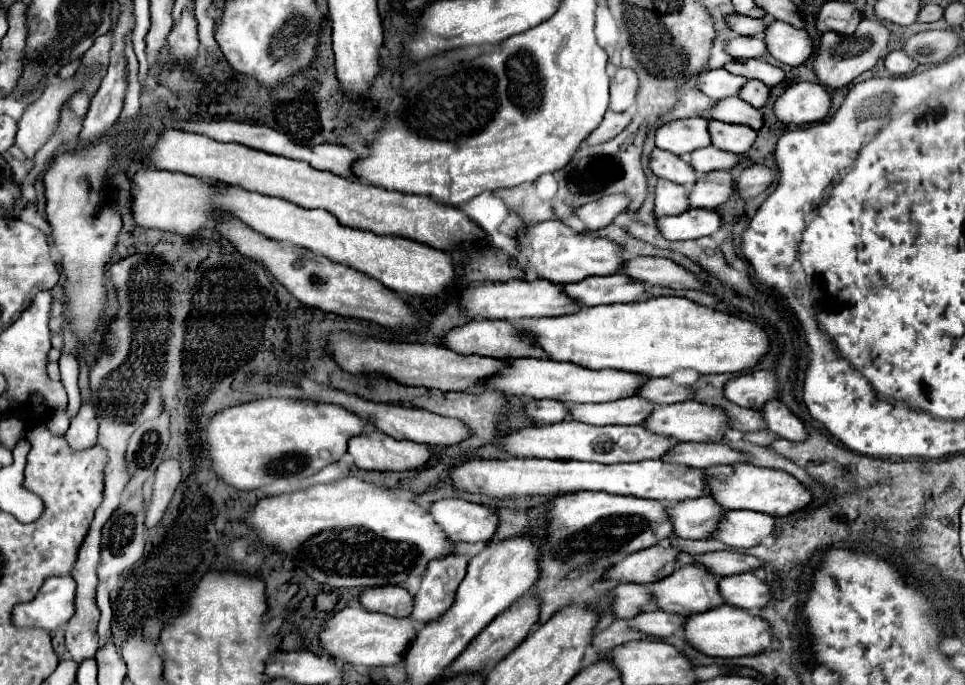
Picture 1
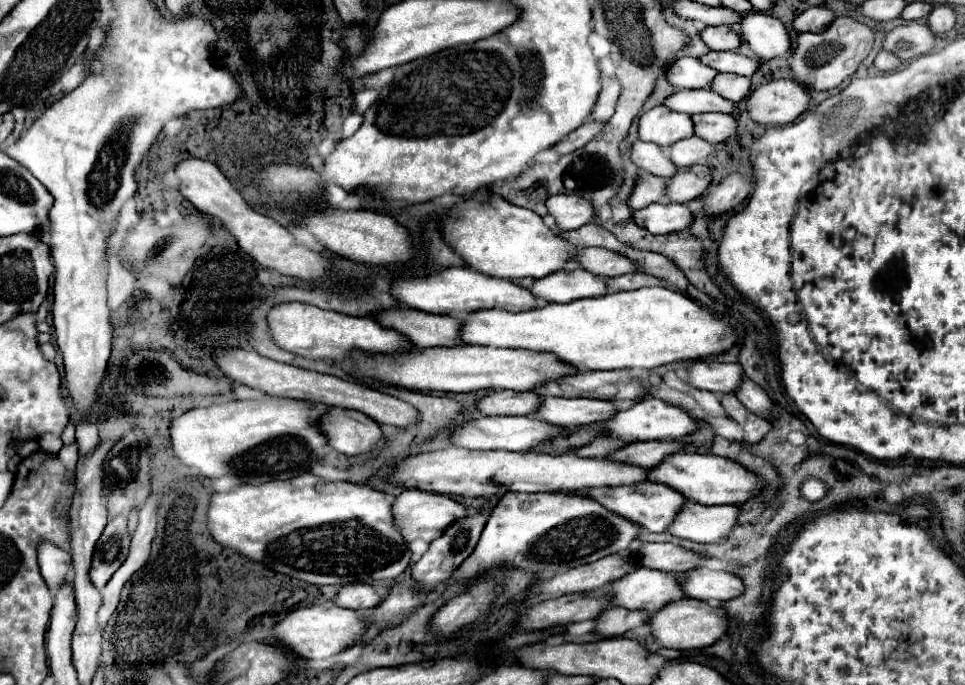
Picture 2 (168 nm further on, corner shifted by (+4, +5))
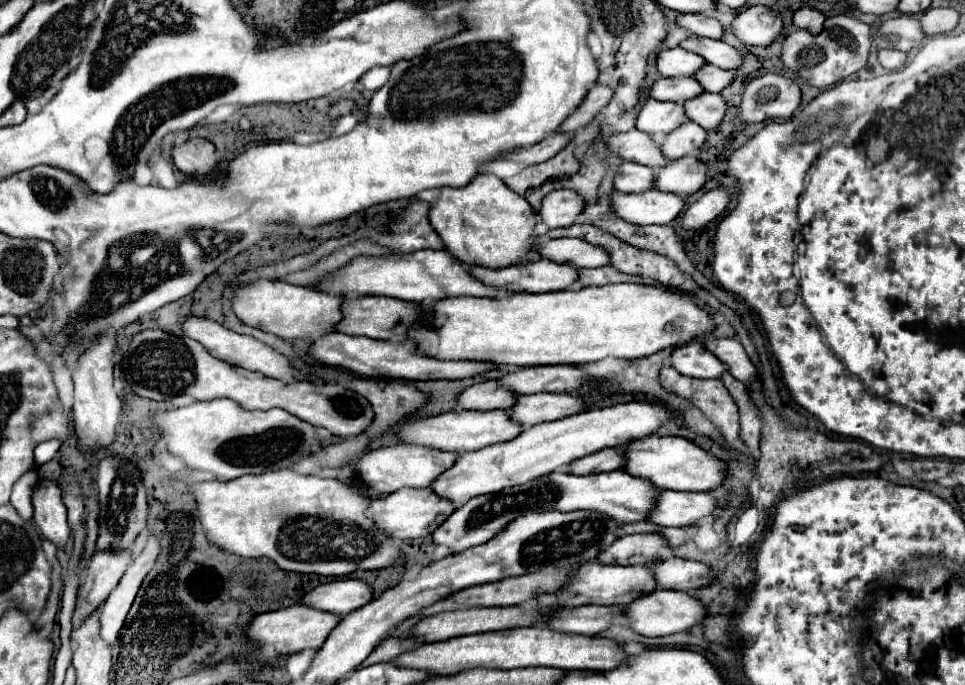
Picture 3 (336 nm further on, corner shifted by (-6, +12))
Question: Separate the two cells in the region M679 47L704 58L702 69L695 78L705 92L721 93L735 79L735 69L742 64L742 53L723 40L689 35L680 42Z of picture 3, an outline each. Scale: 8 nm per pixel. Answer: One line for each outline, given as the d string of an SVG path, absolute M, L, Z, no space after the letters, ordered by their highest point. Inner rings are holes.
M689 35L680 42L679 47L698 54L704 58L705 64L711 64L722 70L736 69L742 64L742 53L737 48L724 43L723 40Z
M704 63L702 69L698 70L693 78L704 88L705 92L721 93L734 81L735 69L722 70L722 68Z

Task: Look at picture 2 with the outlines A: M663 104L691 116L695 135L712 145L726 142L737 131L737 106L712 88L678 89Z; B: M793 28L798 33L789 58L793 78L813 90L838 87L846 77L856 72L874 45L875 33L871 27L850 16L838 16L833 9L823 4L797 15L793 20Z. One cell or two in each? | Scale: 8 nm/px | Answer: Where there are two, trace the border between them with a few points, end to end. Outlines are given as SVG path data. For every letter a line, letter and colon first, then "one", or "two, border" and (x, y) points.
A: two, border (733, 114), (698, 112), (691, 116)
B: two, border (838, 16), (821, 32), (802, 31), (798, 34)

